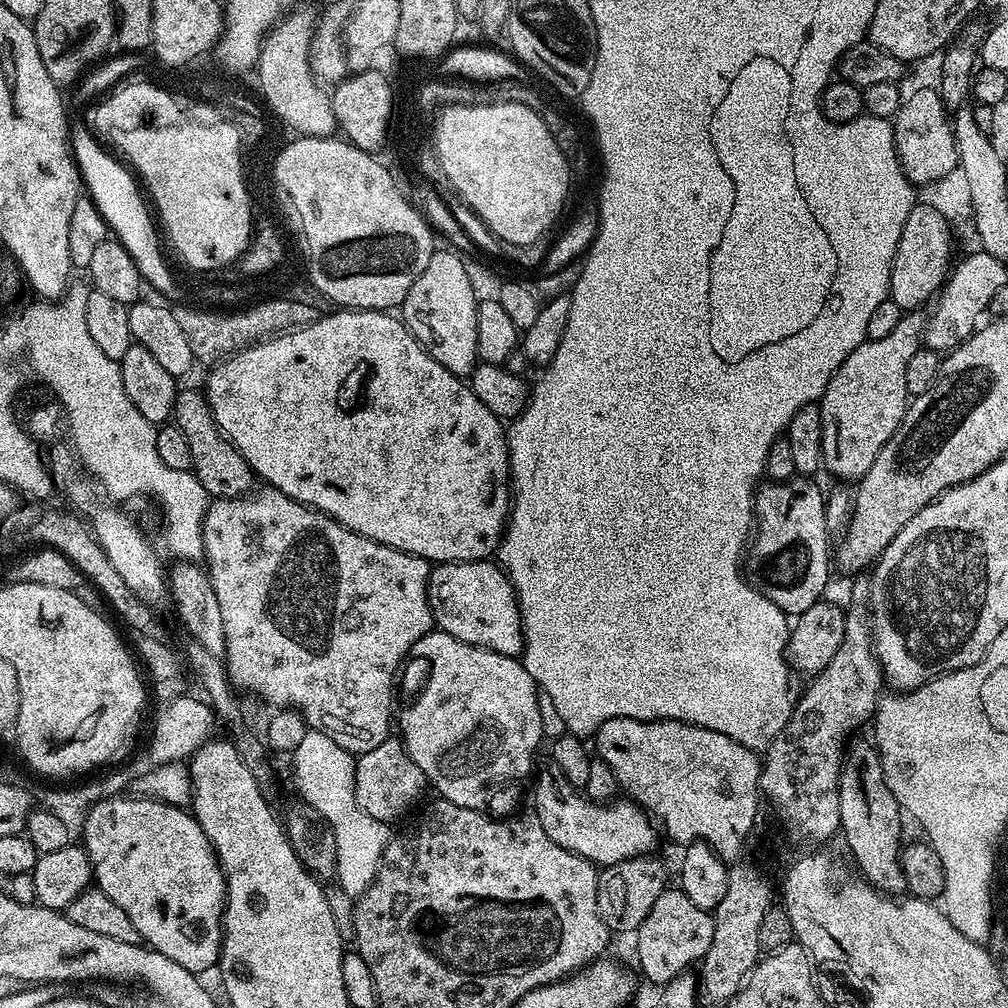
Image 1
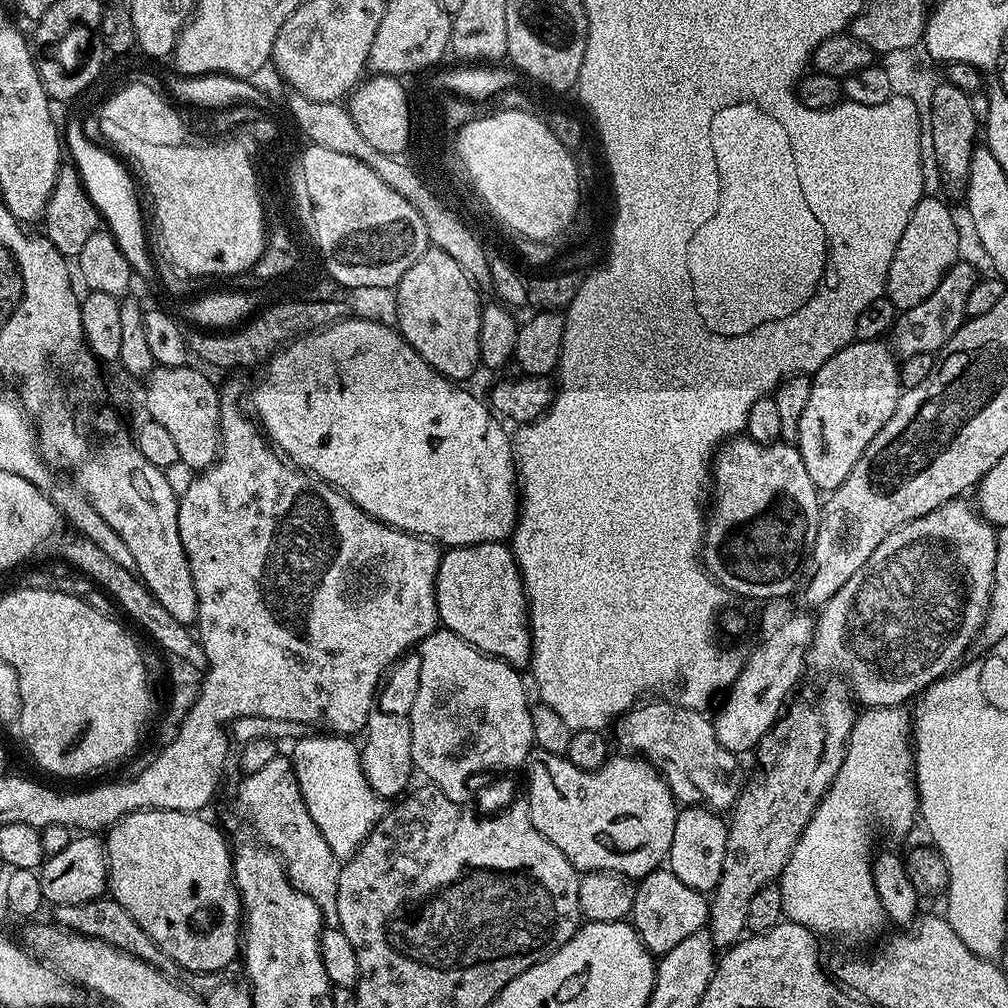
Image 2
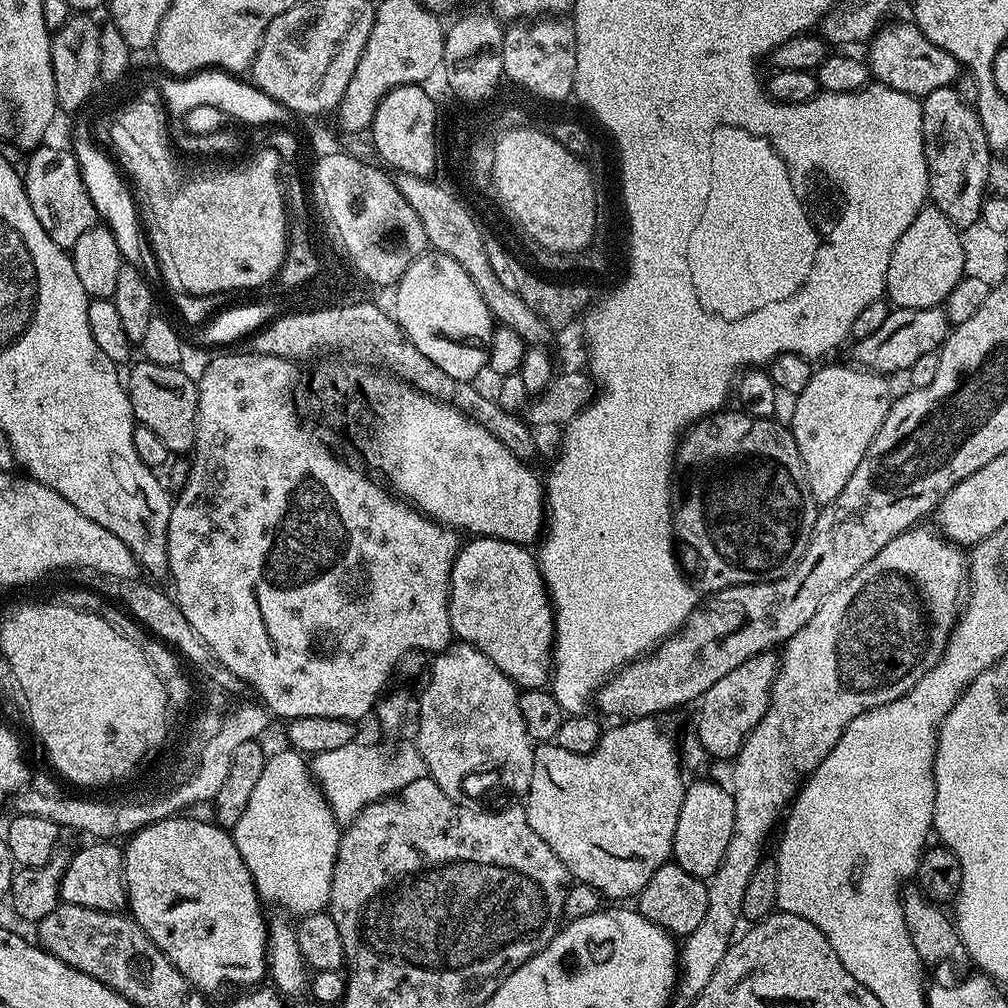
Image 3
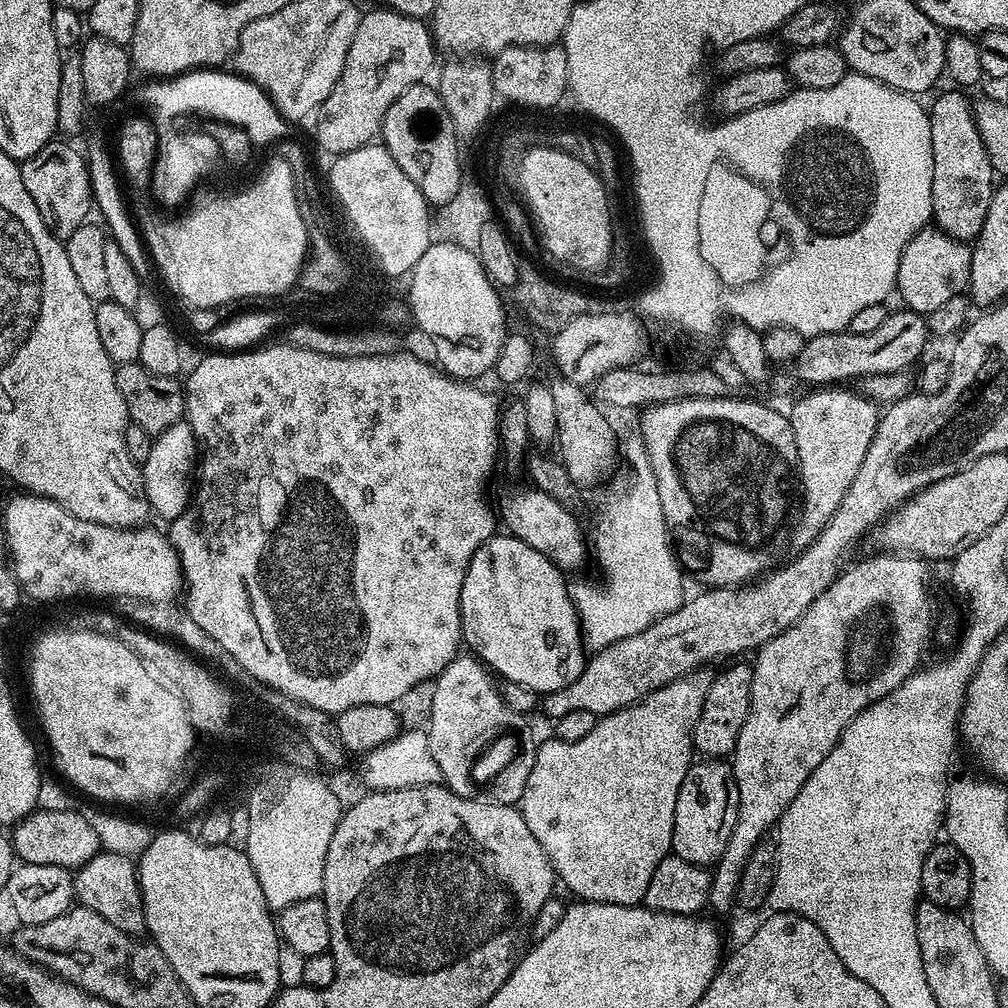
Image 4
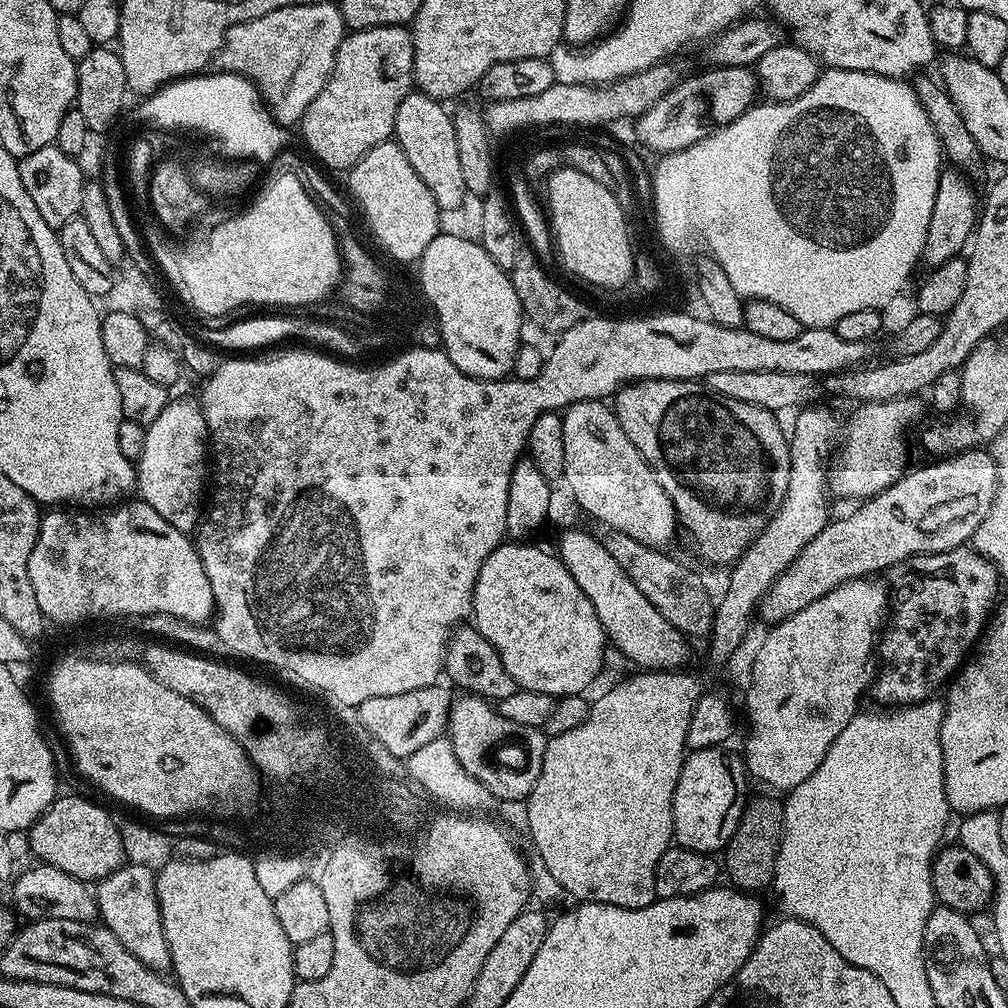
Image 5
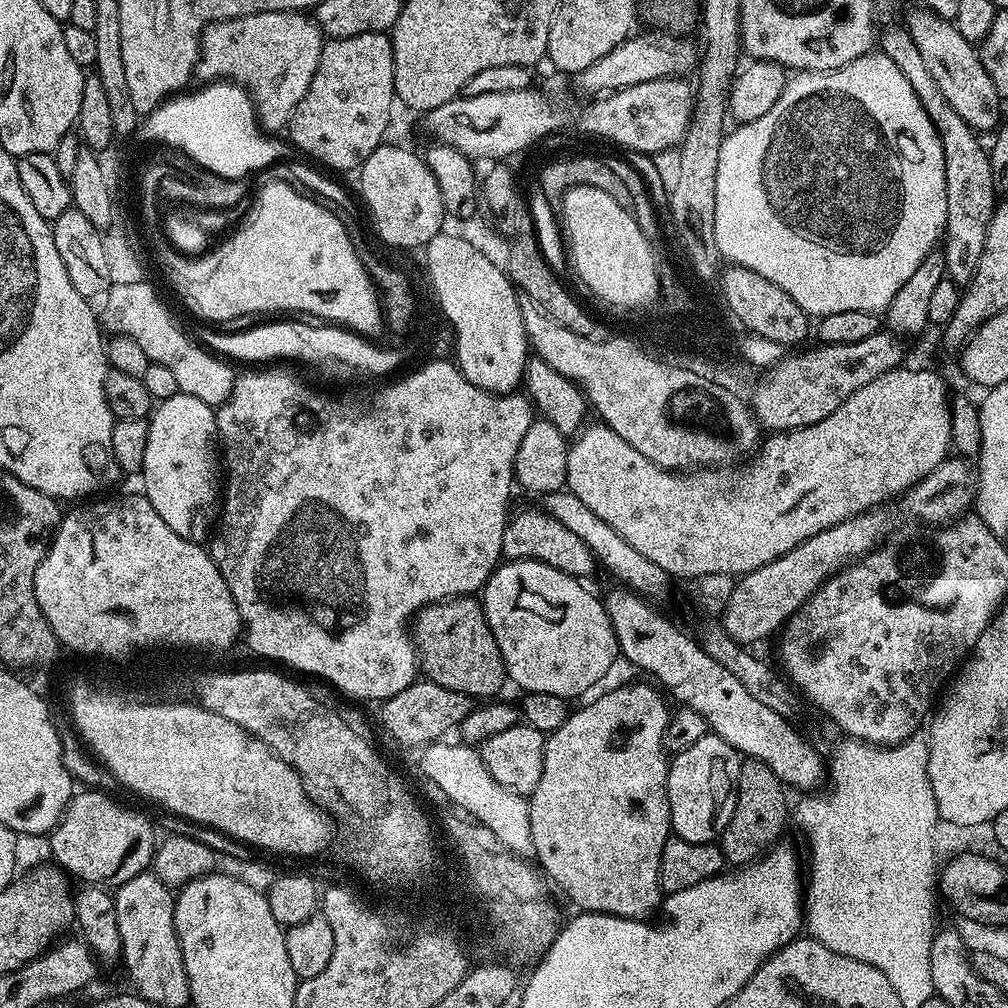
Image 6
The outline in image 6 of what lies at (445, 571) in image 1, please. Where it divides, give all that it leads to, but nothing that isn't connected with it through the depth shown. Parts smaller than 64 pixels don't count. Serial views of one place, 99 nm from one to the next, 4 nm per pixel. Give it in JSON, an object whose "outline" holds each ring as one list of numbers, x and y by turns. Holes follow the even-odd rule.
{"outline":[[509,560,496,567,487,584,484,585,482,589,484,613,488,619,490,630,494,634,494,642,498,642,498,650,502,654,507,679,511,683,513,680,518,687,524,688,525,693,541,692,542,694,558,695,565,698,572,698,572,696,573,698,579,698,584,690,589,689,594,682,599,680,602,674,606,673,606,670,610,667,610,662,614,661,618,655,620,647,616,641,614,626,610,622,607,610,604,609,604,601,599,595,596,597,584,584,587,583,581,582,577,577,566,574,562,570,554,570,554,566,546,566,537,560]]}

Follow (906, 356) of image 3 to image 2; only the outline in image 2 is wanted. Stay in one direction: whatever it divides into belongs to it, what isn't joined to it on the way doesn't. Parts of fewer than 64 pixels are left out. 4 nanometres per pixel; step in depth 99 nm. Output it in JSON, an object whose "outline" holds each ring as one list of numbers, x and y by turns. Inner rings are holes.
{"outline":[[958,260,952,265,939,284,938,289,930,294,930,298,920,302,918,306,905,309,896,319,890,334,893,347,901,357,918,353,936,354,943,351,949,339,957,332,966,319,967,302,970,291,980,279,975,266]]}

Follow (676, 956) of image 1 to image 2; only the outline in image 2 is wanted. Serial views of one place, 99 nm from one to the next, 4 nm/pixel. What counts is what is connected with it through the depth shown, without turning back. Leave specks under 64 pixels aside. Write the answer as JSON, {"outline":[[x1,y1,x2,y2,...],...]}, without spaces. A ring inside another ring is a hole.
{"outline":[[657,870,639,881,630,918,649,952,661,958,696,932,705,931,710,920,710,904,703,893,695,892,686,882,678,882,671,870]]}

